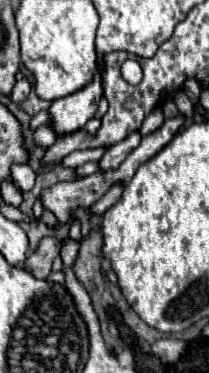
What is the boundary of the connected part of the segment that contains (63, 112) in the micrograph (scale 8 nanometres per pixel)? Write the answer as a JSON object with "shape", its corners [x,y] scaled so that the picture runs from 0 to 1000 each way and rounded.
{"shape":[[[469,177],[469,198],[411,236],[354,247],[335,257],[278,263],[239,279],[239,290],[230,290],[230,306],[249,316],[239,338],[278,365],[402,343],[402,332],[459,306],[469,268],[488,263],[478,193],[488,193],[488,177]]]}

